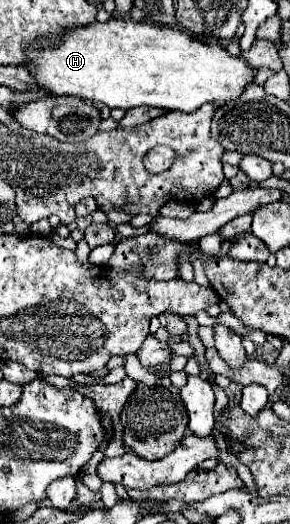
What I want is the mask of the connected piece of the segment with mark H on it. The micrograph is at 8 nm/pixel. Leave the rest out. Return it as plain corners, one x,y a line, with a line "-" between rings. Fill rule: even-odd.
111,18
101,24
95,22
87,28
69,30
59,46
41,42
41,48
31,46
29,52
31,74
39,80
41,86
51,88
57,96
77,96
91,102
107,104
109,108
135,108
135,106
153,106
161,110
179,110
193,112
201,104
215,104
215,108
237,100
247,84
255,82
255,68
245,64
241,56
231,56
219,42
199,42
187,32
171,26
149,26
143,22
133,22
131,18

